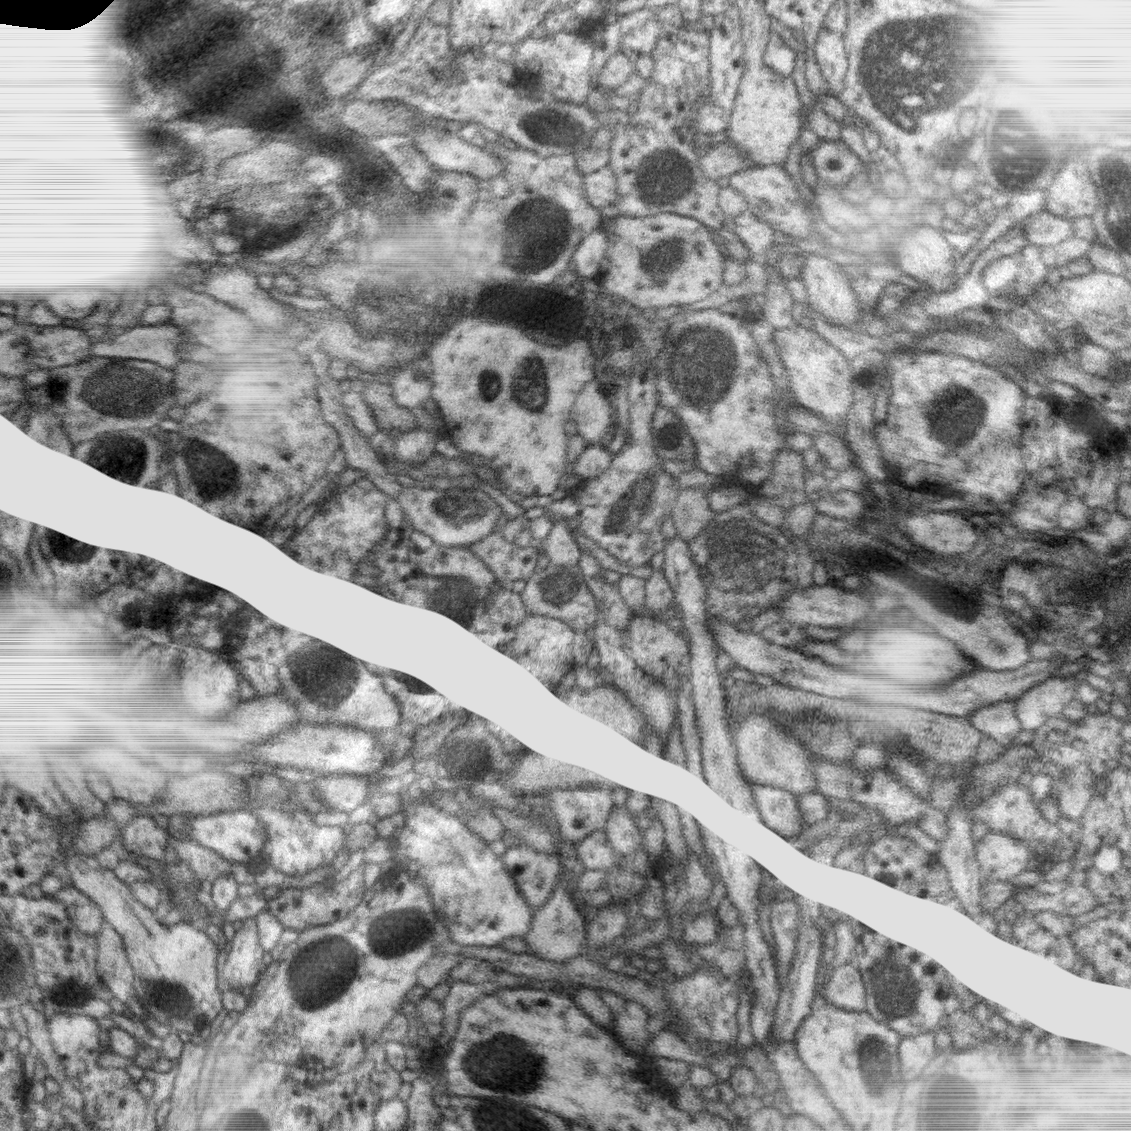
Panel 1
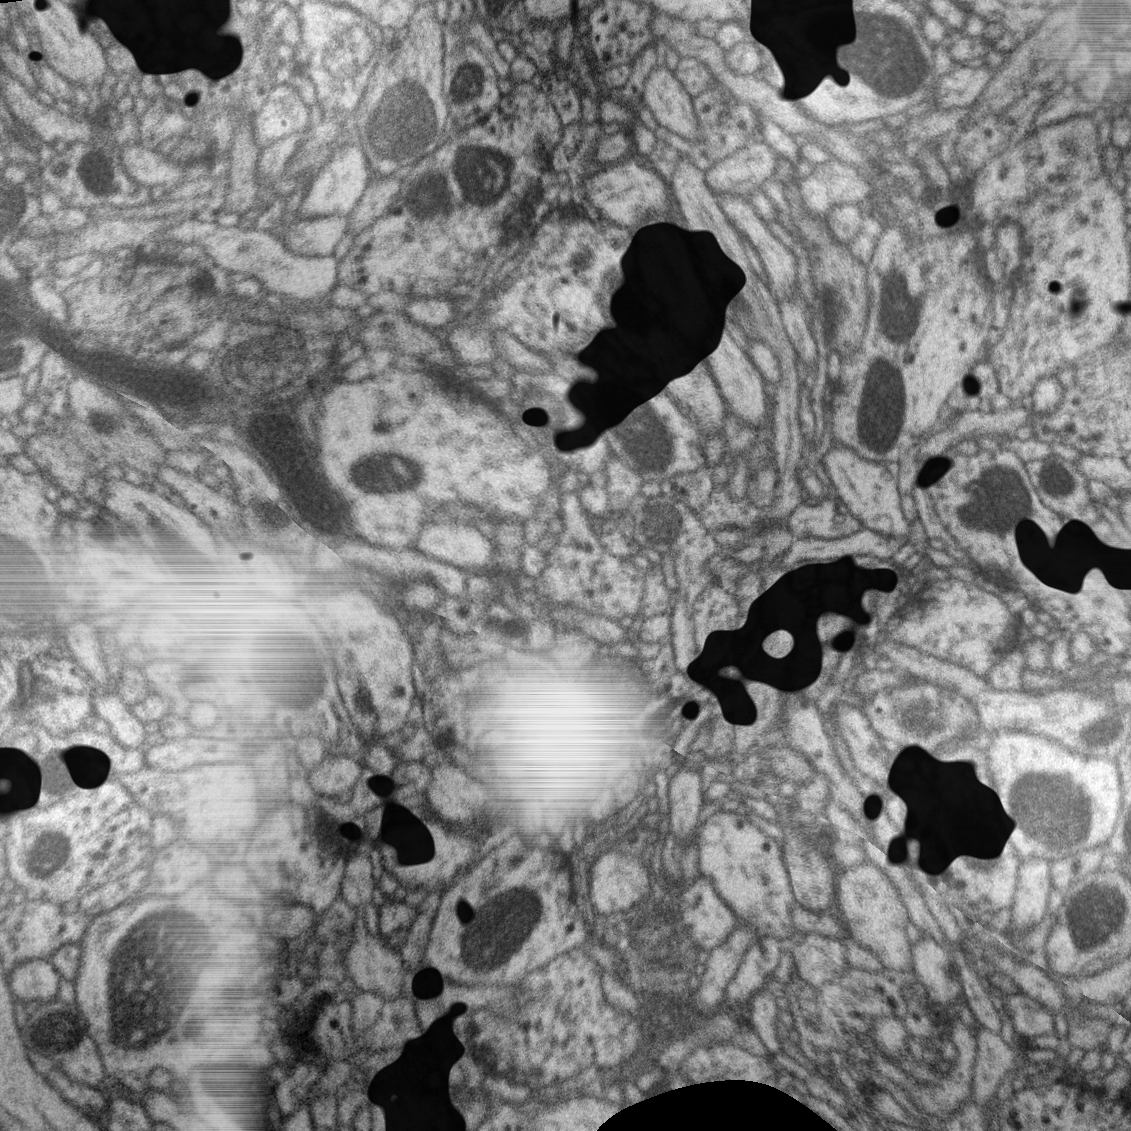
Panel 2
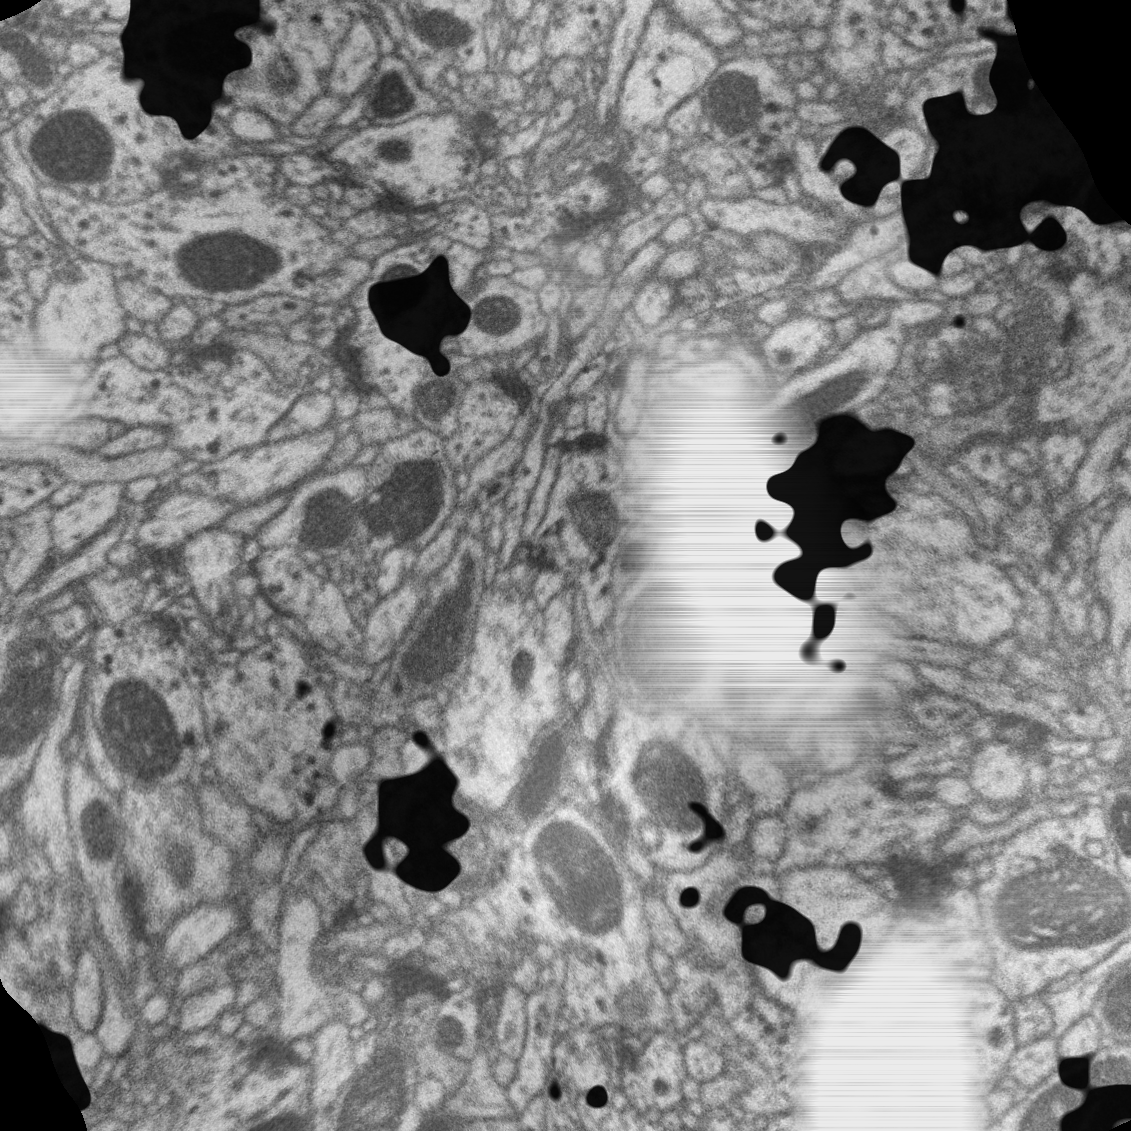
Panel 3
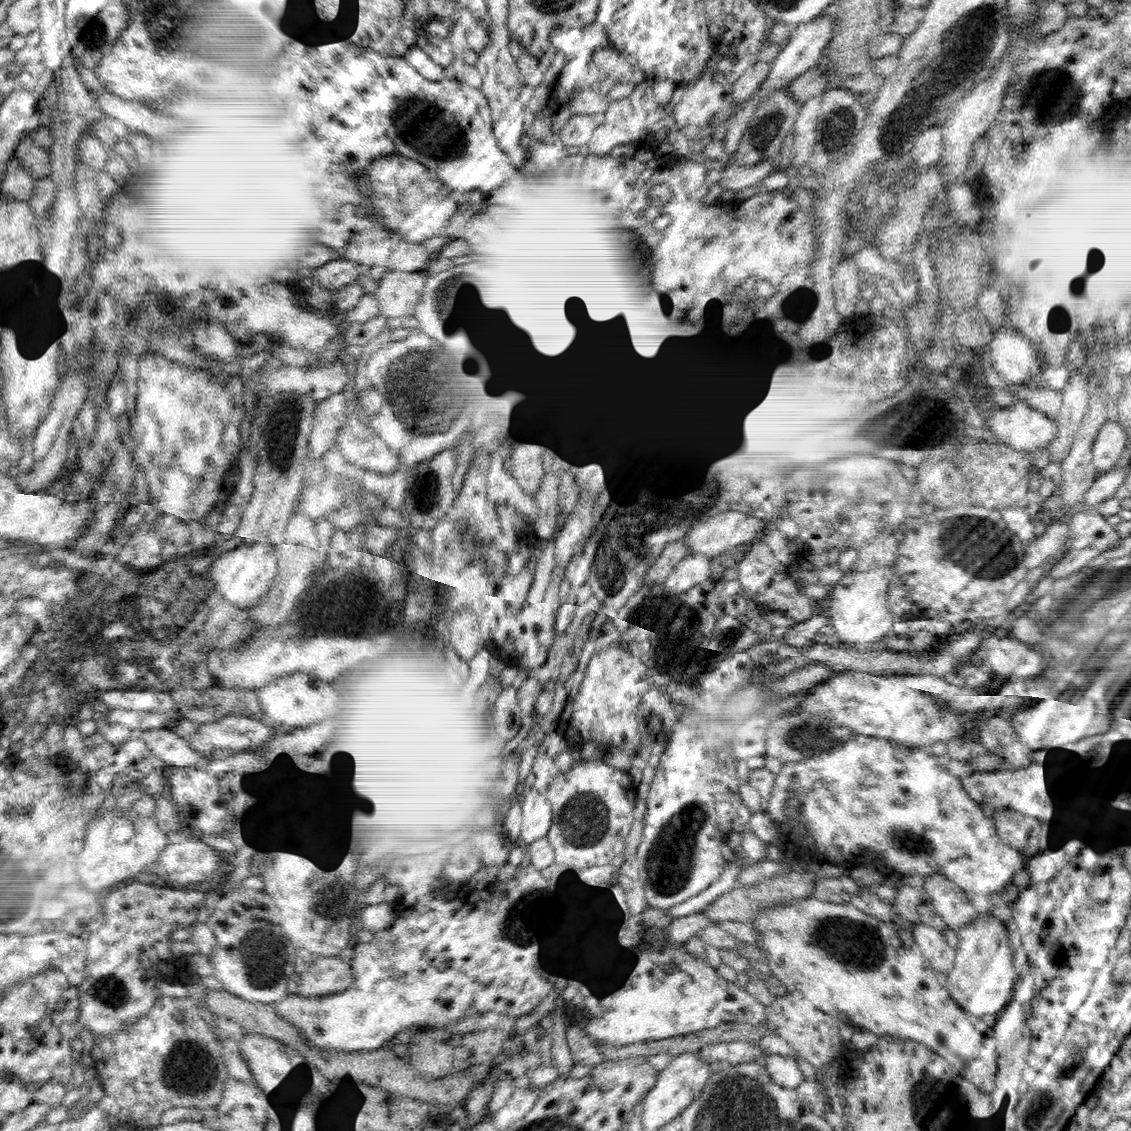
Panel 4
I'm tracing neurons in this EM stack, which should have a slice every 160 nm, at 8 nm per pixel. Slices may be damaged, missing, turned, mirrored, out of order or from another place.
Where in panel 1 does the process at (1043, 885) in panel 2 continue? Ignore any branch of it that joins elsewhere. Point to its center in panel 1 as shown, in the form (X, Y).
(914, 1054)

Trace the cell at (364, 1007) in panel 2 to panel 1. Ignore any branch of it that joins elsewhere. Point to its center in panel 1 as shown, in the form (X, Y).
(998, 274)

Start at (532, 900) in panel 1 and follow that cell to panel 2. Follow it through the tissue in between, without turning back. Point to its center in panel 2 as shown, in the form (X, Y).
(831, 518)

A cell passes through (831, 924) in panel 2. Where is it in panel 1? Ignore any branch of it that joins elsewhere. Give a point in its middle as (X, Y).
(997, 720)

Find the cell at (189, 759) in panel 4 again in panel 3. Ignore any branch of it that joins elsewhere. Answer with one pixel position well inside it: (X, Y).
(915, 275)

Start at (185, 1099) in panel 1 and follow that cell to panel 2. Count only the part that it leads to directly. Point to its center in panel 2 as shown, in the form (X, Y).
(961, 87)

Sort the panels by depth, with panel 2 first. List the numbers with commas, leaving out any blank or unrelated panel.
2, 1, 3, 4

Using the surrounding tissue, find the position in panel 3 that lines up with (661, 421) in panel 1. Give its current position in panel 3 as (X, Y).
(618, 581)

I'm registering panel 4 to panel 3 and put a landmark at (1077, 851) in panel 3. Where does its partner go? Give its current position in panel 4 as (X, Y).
(152, 65)

